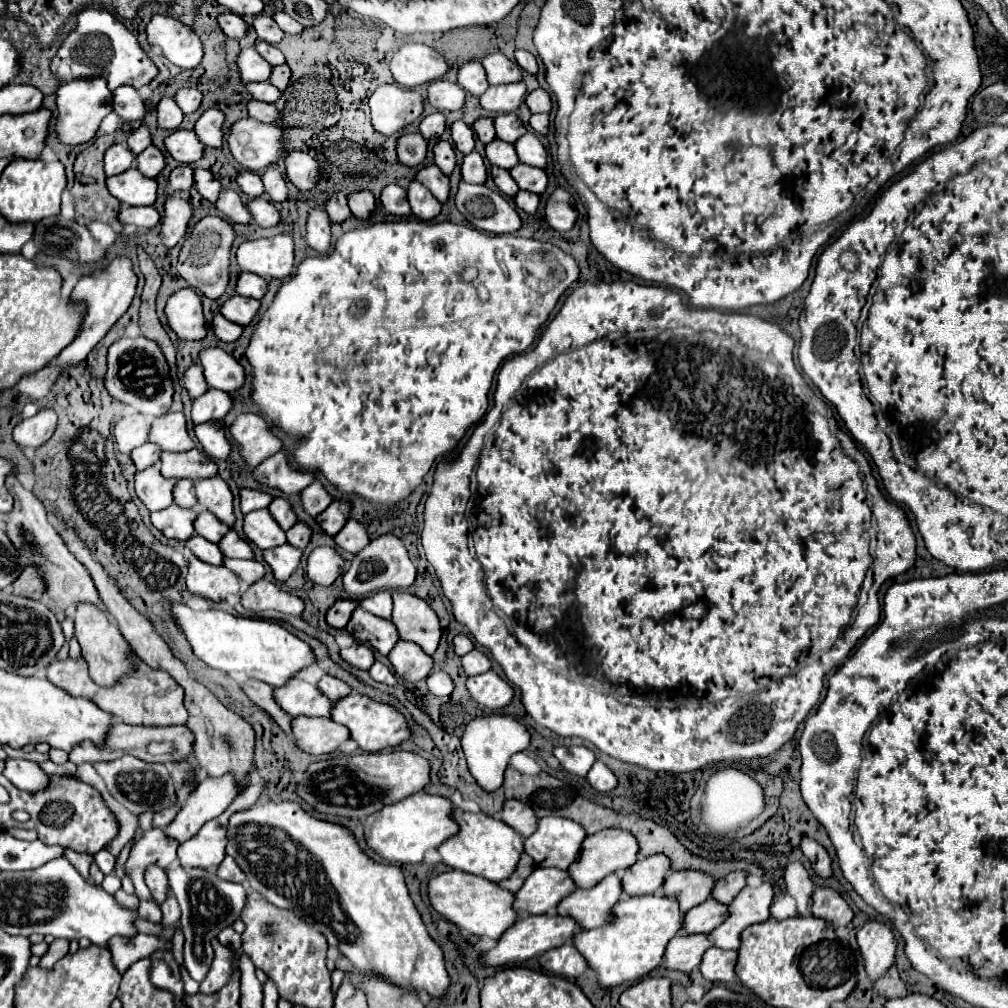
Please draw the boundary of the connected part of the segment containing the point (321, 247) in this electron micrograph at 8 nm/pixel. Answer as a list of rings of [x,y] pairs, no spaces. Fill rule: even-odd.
[[[314,207],[308,213],[306,243],[322,255],[328,253],[328,249],[330,249],[330,219],[322,207]]]

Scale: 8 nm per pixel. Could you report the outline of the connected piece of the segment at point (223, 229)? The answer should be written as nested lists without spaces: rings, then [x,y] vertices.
[[[202,217],[192,233],[188,233],[184,237],[180,255],[178,255],[178,273],[182,275],[184,281],[188,281],[190,287],[194,287],[196,291],[200,291],[202,295],[206,295],[208,299],[218,299],[228,285],[228,253],[232,247],[232,241],[236,237],[234,227],[222,219],[222,217]]]

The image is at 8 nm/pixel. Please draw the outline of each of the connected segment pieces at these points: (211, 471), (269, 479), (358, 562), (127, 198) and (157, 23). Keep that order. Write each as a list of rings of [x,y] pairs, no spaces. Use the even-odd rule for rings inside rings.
[[[198,449],[184,453],[162,453],[162,475],[170,479],[206,479],[218,473],[216,463]]]
[[[280,451],[268,457],[266,461],[262,461],[254,469],[254,479],[260,485],[268,485],[272,489],[280,489],[282,493],[290,495],[290,493],[300,493],[304,487],[308,487],[308,483],[314,481],[314,475],[306,471],[290,469],[286,455]]]
[[[388,533],[370,541],[370,545],[366,545],[358,555],[354,555],[350,569],[342,577],[342,583],[344,591],[350,597],[362,597],[366,593],[374,593],[380,589],[406,589],[414,583],[414,579],[416,579],[416,567],[412,565],[404,543]]]
[[[134,167],[114,177],[108,177],[106,185],[110,195],[116,197],[120,203],[154,205],[156,201],[158,183],[154,179],[144,179],[144,175],[140,175],[140,171],[136,171]]]
[[[154,15],[146,25],[150,47],[160,47],[162,55],[180,69],[194,69],[202,61],[202,43],[198,35],[174,17]]]

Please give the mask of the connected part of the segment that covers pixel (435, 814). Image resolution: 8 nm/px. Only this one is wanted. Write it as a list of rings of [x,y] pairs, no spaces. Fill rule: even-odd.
[[[416,793],[406,797],[404,801],[392,803],[382,807],[380,811],[372,813],[364,821],[364,839],[366,845],[380,855],[384,861],[406,865],[406,863],[420,863],[428,849],[436,849],[448,835],[456,833],[456,823],[448,819],[448,809],[452,809],[452,801],[438,795]]]

